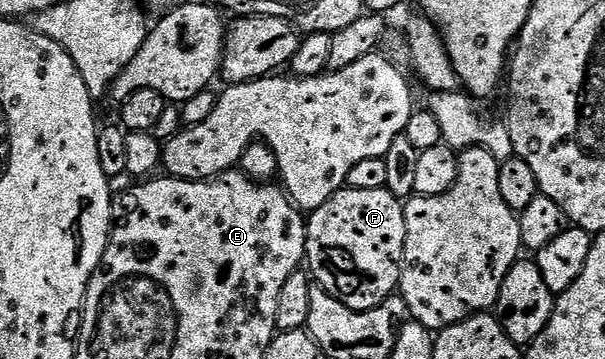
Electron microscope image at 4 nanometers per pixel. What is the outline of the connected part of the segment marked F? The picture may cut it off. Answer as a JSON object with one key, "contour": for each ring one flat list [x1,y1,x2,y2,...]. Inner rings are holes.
{"contour":[[344,187,308,217,305,226,305,260,312,279,351,310,366,312,398,291,401,265,405,263,405,210,388,188,355,190]]}

